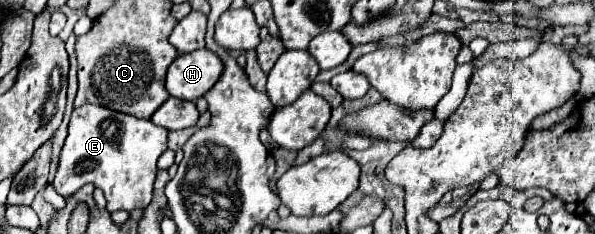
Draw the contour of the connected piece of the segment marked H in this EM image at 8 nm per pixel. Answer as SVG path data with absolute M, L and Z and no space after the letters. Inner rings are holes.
M208 48L180 54L168 68L166 90L180 100L198 100L218 82L222 70L222 58Z

